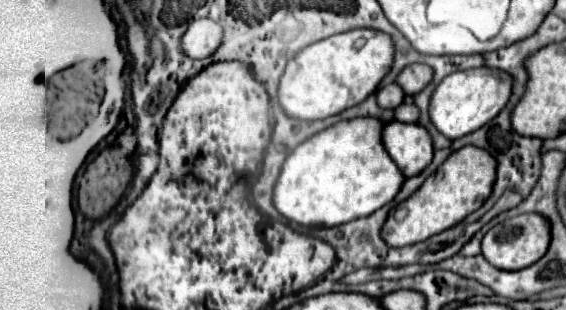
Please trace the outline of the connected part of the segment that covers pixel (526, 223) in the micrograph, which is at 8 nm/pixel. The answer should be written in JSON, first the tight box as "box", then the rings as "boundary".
{"box":[482,214,550,270],"boundary":[[[520,214],[514,220],[506,220],[488,230],[482,240],[482,254],[490,264],[502,270],[522,270],[538,262],[550,246],[550,220],[540,214]]]}

